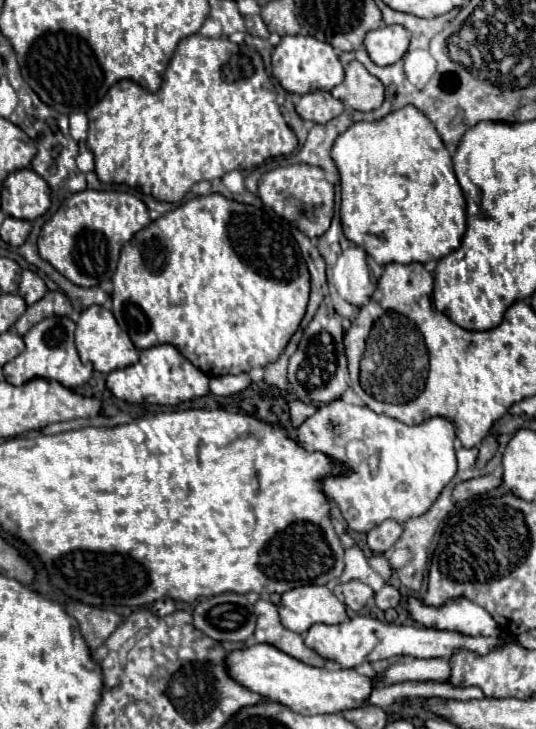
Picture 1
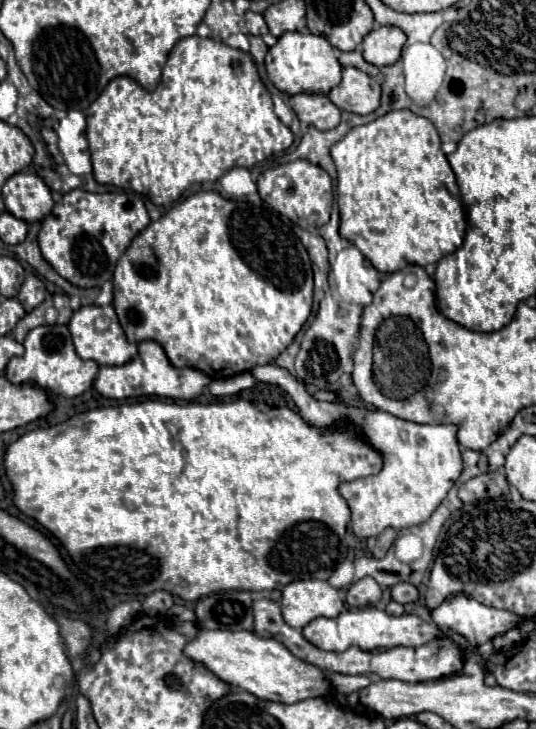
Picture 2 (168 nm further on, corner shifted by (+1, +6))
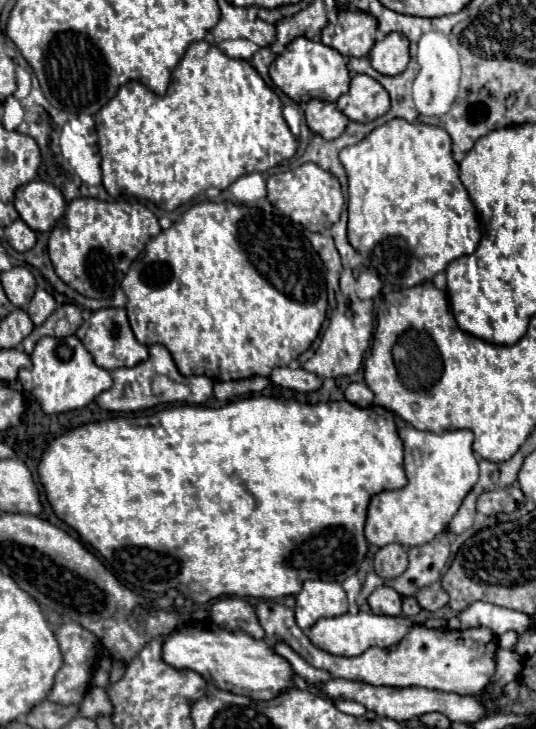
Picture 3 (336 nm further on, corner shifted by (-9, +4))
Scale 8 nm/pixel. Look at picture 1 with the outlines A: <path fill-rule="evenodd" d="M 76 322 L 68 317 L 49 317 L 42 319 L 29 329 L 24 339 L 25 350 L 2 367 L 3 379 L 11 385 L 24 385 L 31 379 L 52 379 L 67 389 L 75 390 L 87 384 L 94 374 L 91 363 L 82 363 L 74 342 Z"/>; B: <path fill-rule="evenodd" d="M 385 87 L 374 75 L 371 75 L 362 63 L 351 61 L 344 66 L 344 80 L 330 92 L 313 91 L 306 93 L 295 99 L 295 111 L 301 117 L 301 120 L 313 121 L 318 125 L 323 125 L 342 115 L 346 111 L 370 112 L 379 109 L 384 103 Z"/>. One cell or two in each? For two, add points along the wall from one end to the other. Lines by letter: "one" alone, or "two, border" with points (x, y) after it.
A: one
B: two, border (330, 91), (339, 100), (348, 109)

